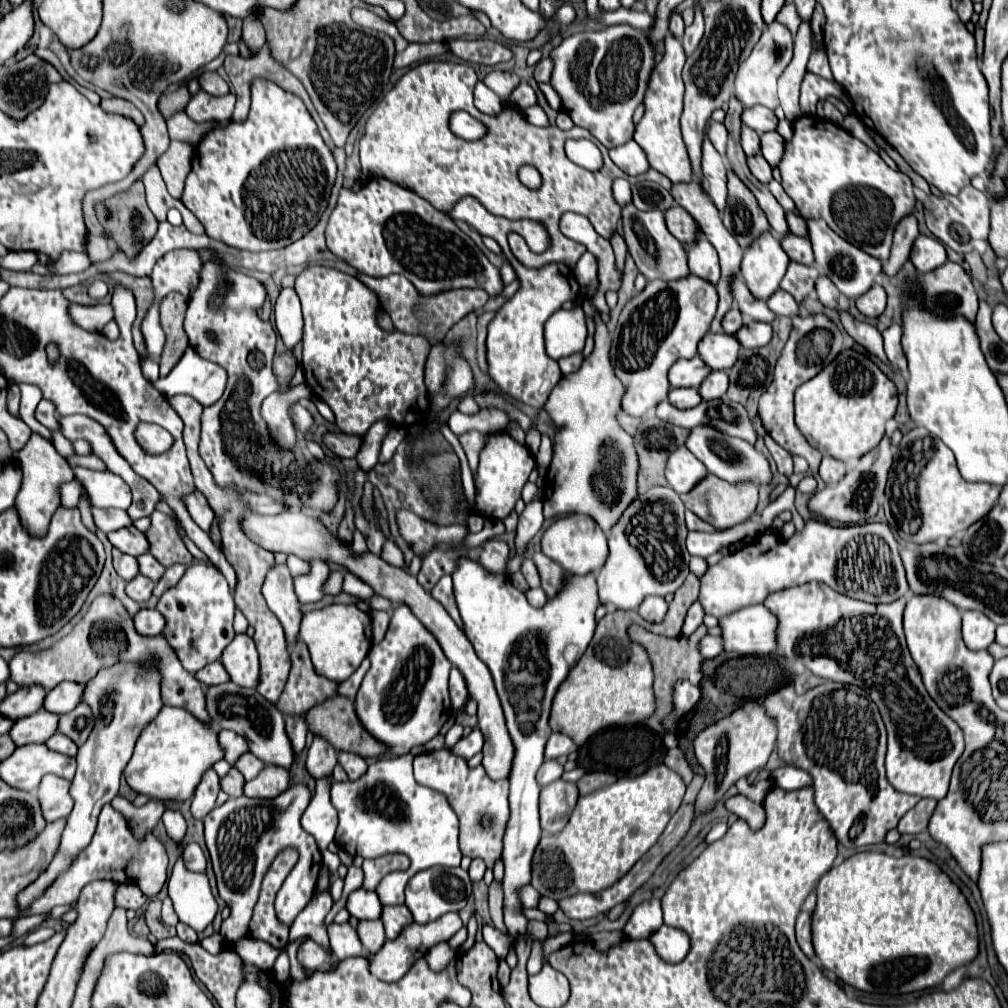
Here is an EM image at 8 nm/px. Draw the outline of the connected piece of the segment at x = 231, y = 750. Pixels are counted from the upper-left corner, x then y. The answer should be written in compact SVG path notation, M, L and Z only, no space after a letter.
M221 731L221 745L225 745L227 753L225 753L225 761L235 767L235 763L239 761L239 757L243 753L249 753L249 743L245 737L233 733L233 731Z

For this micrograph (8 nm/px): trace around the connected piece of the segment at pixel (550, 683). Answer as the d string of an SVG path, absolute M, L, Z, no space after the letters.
M459 557L455 563L453 595L463 619L463 629L477 657L489 667L505 711L507 729L515 745L515 763L509 777L511 819L505 831L503 863L503 913L511 937L527 935L527 923L519 889L531 883L533 853L541 839L539 823L539 793L535 779L545 761L545 743L551 735L549 715L553 699L567 679L569 671L579 663L595 633L597 585L595 577L567 577L565 589L551 599L543 609L530 607L526 595L516 589L506 575L486 571L483 565L469 557Z

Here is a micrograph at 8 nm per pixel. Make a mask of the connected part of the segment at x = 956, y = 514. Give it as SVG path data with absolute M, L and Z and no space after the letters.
M927 437L925 441L927 441L927 447L933 447L933 455L917 475L917 505L919 505L921 525L915 533L903 533L901 529L897 529L897 533L905 541L913 541L913 543L937 541L939 537L949 539L959 531L965 531L969 525L973 525L975 521L985 517L985 513L989 513L991 505L997 501L1001 491L997 485L991 485L991 483L969 483L961 479L951 449L947 449L935 437L931 439Z

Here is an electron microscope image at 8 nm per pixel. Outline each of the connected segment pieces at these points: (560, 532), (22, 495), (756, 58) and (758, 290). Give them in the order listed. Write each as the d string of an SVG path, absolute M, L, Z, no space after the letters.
M567 515L557 519L541 537L541 553L545 553L549 559L559 563L569 575L589 575L599 573L601 565L607 559L607 537L599 529L597 523L593 523L591 517L585 515Z
M39 433L31 435L27 445L15 453L15 459L23 469L23 485L21 485L21 491L17 495L15 507L19 509L21 521L29 533L45 535L45 529L49 527L51 515L55 513L55 509L61 503L61 491L59 489L63 483L69 483L73 479L73 471L65 463L65 459L55 451L51 441Z
M773 21L763 29L763 35L759 43L753 47L751 55L739 65L739 71L735 77L735 97L743 103L743 107L753 107L753 105L765 105L769 109L779 107L777 79L789 65L791 57L793 57L793 37L787 27Z
M769 229L761 233L743 253L741 275L749 291L757 299L769 299L787 271L789 257L781 247L781 239Z

